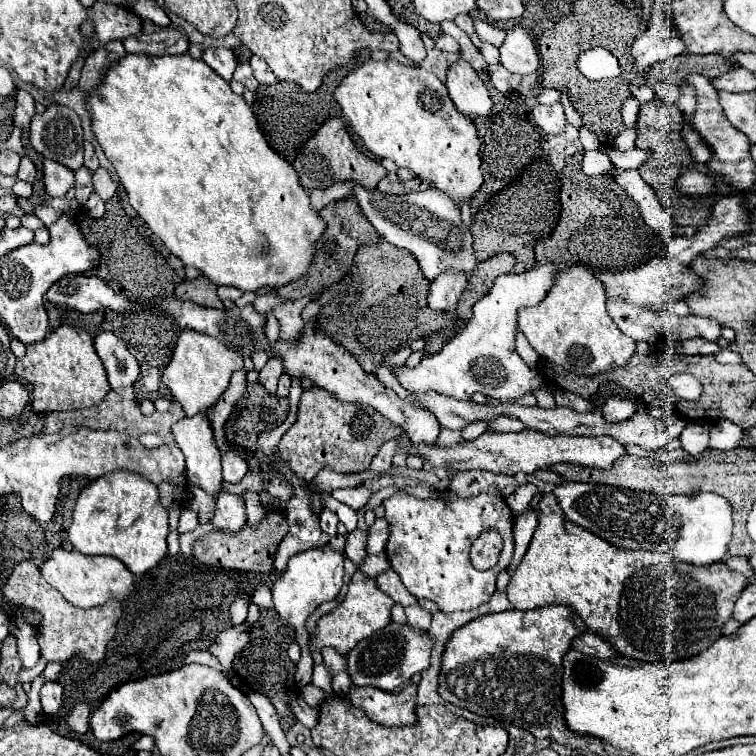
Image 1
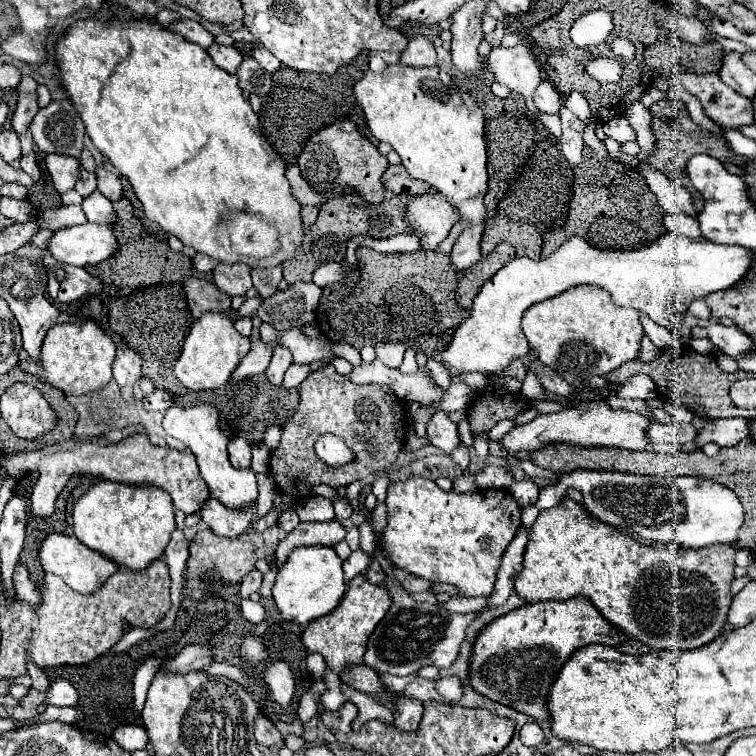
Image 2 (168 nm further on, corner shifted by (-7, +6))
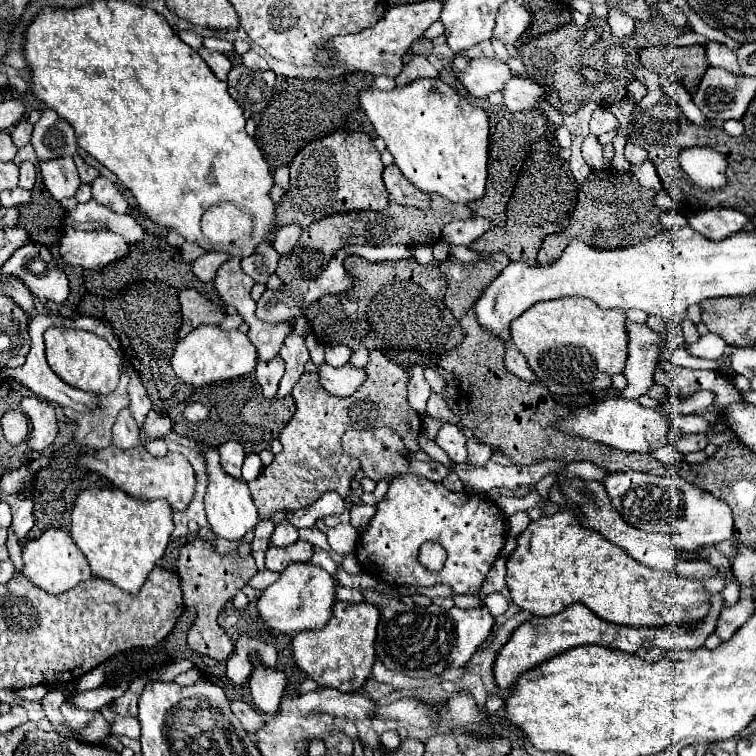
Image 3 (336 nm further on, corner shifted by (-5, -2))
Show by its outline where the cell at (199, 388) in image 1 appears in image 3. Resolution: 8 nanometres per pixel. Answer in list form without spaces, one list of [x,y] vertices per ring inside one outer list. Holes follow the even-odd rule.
[[[201,325],[177,343],[175,353],[171,357],[171,365],[175,375],[183,383],[199,389],[217,381],[237,379],[253,373],[257,365],[257,355],[255,355],[255,347],[241,331],[223,331],[217,325]]]

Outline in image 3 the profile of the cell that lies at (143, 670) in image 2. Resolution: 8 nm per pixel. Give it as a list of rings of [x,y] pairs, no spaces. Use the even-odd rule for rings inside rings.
[[[121,717],[111,725],[113,735],[127,735],[131,739],[139,739],[139,731],[141,731],[141,723],[137,717]]]

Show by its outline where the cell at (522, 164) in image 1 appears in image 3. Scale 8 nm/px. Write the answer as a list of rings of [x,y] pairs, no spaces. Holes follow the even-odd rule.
[[[469,99],[473,105],[489,113],[489,175],[487,193],[471,203],[473,215],[487,217],[491,229],[479,237],[471,249],[479,255],[505,253],[511,261],[523,261],[527,265],[537,265],[537,251],[541,241],[551,233],[561,233],[567,229],[569,219],[573,219],[573,203],[577,203],[577,179],[573,177],[569,163],[559,157],[557,143],[531,143],[527,125],[515,121],[503,105],[489,105],[485,99]]]

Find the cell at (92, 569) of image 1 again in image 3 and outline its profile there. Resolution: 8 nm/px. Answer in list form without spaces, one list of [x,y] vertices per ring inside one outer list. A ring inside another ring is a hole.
[[[49,529],[39,539],[29,541],[23,549],[23,561],[25,561],[23,575],[33,585],[37,585],[49,593],[55,593],[55,595],[65,593],[65,591],[73,589],[75,585],[79,585],[81,581],[87,581],[93,577],[85,555],[77,549],[71,535],[61,531],[61,529]]]

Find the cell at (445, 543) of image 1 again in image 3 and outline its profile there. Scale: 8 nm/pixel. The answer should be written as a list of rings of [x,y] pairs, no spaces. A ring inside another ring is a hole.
[[[399,475],[397,479],[393,479],[389,483],[387,495],[377,505],[375,517],[371,519],[367,531],[361,535],[361,541],[357,545],[357,561],[361,565],[361,571],[365,571],[367,575],[371,575],[379,581],[385,581],[389,585],[431,587],[431,585],[445,583],[457,595],[475,595],[475,593],[479,593],[491,565],[495,563],[501,549],[505,547],[507,529],[509,527],[507,527],[505,513],[489,497],[479,497],[479,495],[471,495],[465,491],[453,493],[435,481],[429,481],[429,479],[423,479],[417,475]],[[425,541],[435,541],[435,543],[443,545],[443,549],[447,551],[447,561],[439,573],[429,573],[417,561],[419,547]]]

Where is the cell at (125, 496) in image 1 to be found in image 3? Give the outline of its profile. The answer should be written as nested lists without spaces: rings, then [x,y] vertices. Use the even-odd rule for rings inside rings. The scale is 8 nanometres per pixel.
[[[91,487],[83,493],[79,493],[71,519],[73,519],[71,537],[73,537],[75,545],[81,549],[81,553],[87,557],[93,575],[111,581],[113,585],[121,587],[127,593],[137,593],[141,589],[147,575],[153,571],[155,563],[163,557],[167,543],[171,539],[171,533],[175,529],[173,509],[169,507],[169,503],[165,503],[163,499],[161,501],[133,499],[131,495],[127,495],[119,489],[113,489],[113,487],[103,487],[103,489]]]

